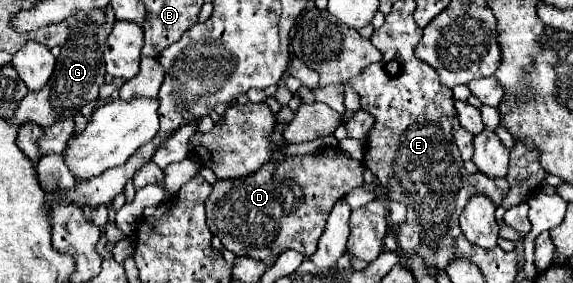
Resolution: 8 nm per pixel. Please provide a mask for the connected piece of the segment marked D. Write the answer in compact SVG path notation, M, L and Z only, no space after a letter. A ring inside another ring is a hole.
M337 147L305 157L287 157L281 163L269 161L245 179L227 179L213 185L207 197L207 225L221 239L223 247L235 255L249 255L273 267L277 257L287 249L313 255L333 203L361 185L363 163Z

